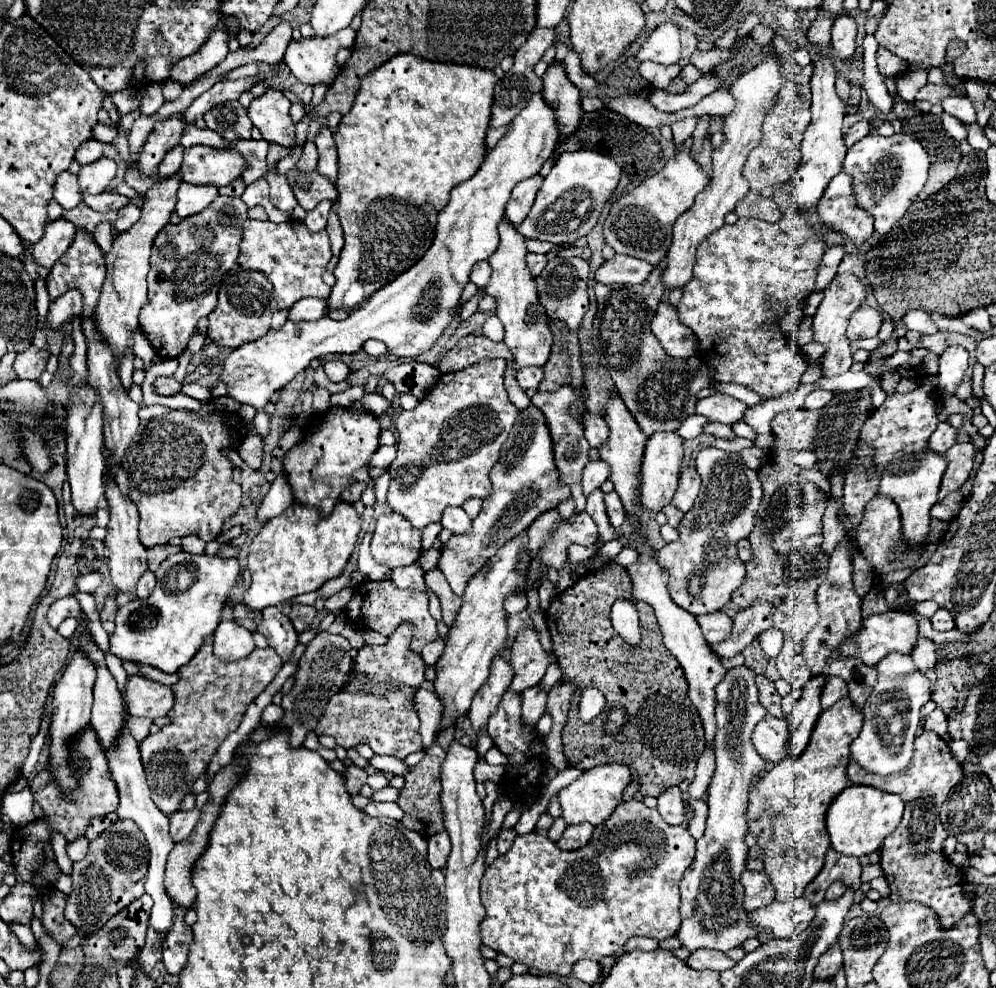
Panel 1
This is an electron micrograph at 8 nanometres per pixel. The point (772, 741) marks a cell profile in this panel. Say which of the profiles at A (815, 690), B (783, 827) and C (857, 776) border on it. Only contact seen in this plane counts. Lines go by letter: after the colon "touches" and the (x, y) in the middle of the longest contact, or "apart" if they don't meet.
A: touches (790, 736)
B: touches (779, 762)
C: apart

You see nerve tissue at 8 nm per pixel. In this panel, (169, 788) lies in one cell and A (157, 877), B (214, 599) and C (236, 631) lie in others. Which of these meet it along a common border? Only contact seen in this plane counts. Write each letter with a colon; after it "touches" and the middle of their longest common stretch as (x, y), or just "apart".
A: touches (149, 785)
B: touches (195, 653)
C: touches (228, 660)

